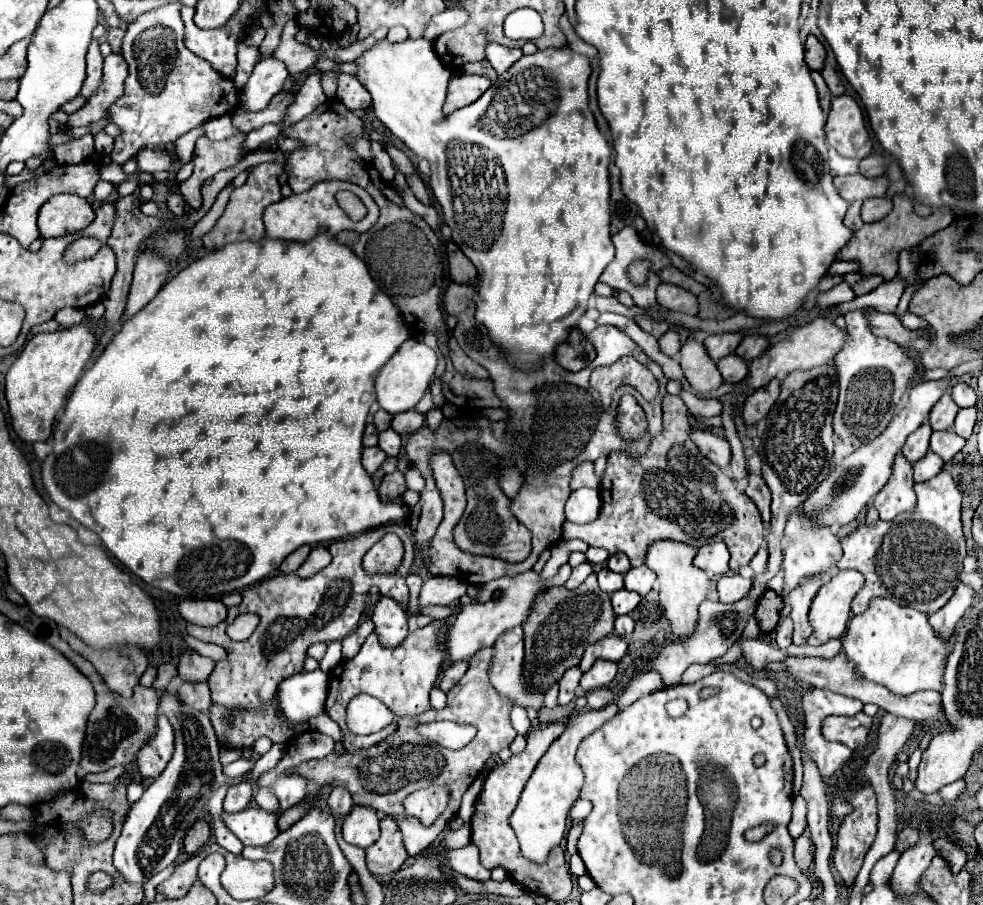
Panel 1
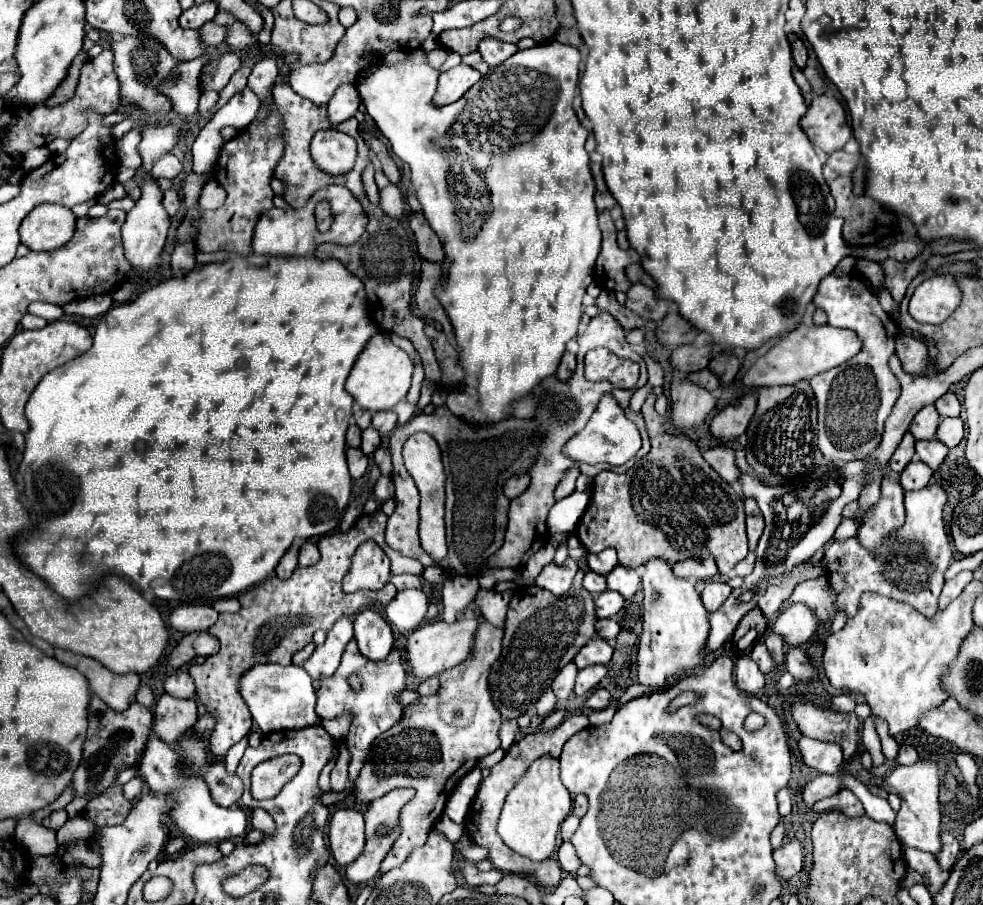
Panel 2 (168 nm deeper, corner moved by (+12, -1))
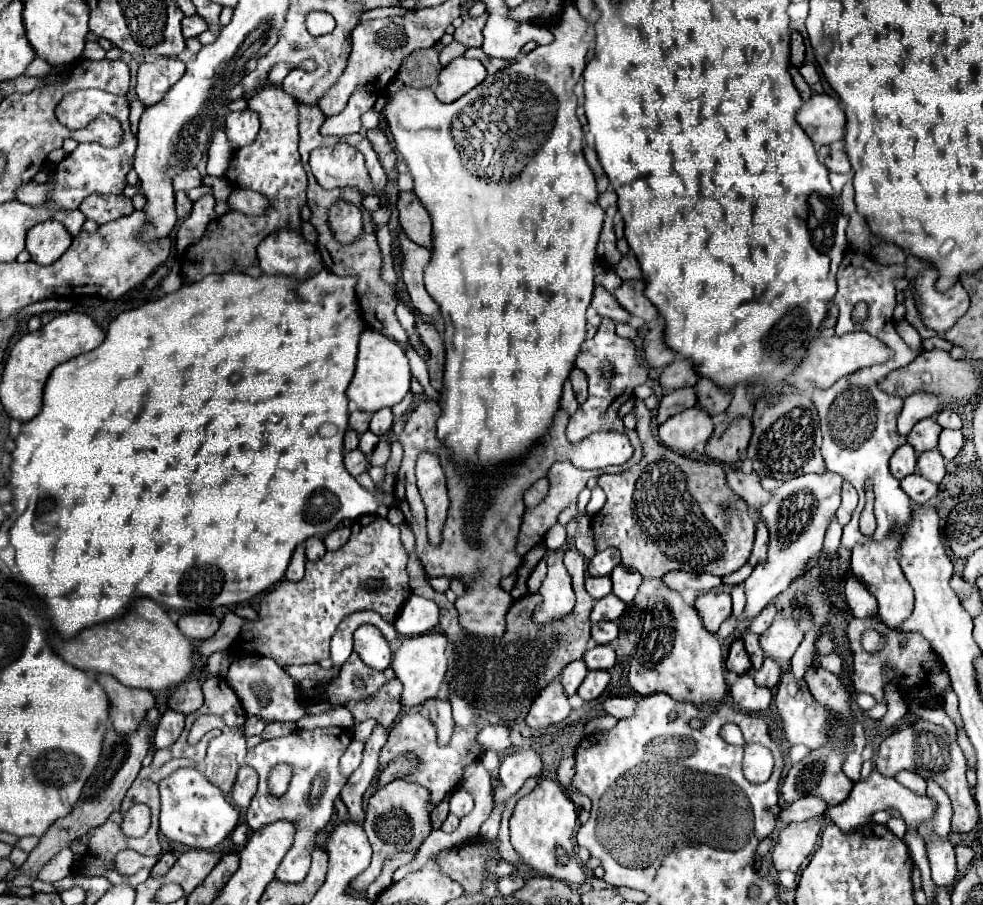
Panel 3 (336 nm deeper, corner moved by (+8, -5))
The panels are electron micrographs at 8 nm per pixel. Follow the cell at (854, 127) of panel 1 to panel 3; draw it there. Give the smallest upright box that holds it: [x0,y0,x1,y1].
[796,93,846,147]

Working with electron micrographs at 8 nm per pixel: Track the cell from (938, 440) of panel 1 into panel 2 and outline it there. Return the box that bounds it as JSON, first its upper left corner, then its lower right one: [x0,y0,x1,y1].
[916,439,948,471]

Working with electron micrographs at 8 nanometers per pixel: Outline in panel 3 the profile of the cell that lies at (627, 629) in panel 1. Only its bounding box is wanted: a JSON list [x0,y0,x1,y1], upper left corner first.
[592,623,618,643]

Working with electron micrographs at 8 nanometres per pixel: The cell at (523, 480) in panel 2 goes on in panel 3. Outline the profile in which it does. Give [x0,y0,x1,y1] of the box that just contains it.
[524,479,548,507]

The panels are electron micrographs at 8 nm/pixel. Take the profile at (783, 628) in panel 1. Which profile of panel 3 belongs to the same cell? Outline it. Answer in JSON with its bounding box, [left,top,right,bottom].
[754,657,782,689]

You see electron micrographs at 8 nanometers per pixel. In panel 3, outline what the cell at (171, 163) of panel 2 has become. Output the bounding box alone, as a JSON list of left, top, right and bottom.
[174,169,202,191]

